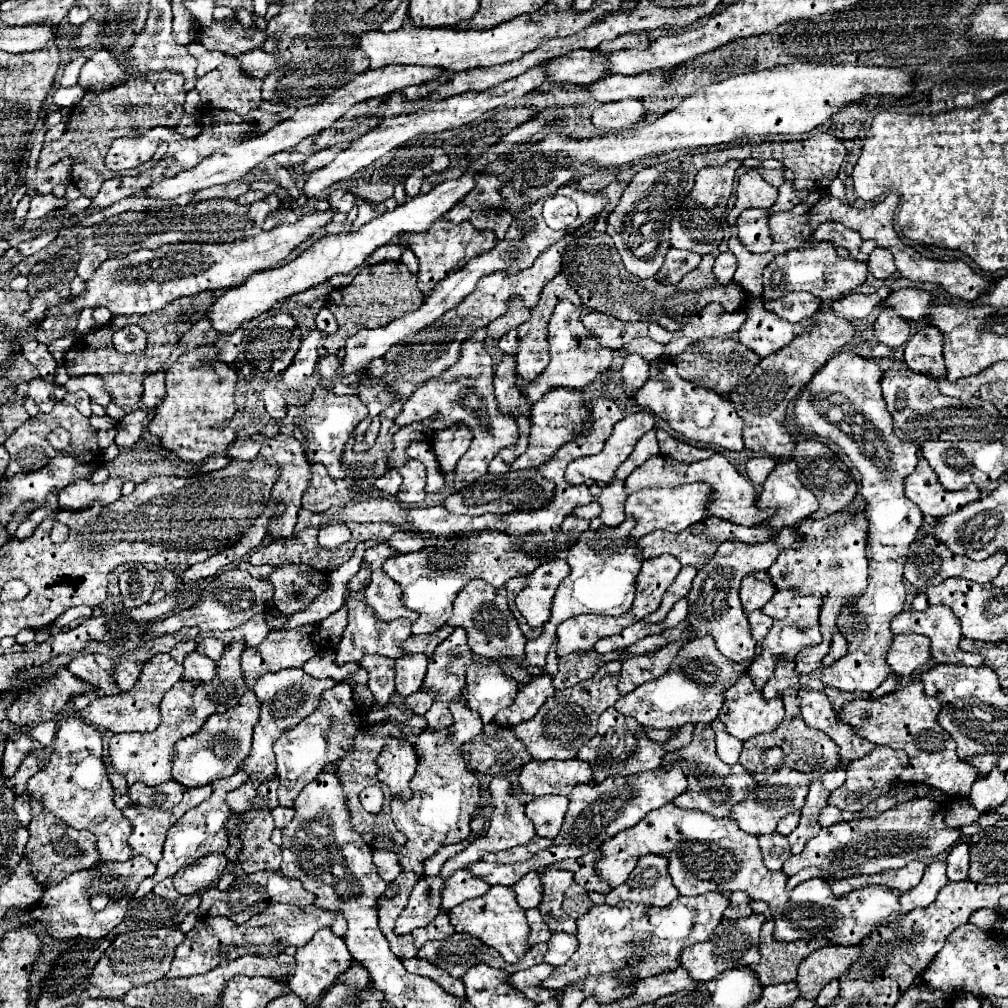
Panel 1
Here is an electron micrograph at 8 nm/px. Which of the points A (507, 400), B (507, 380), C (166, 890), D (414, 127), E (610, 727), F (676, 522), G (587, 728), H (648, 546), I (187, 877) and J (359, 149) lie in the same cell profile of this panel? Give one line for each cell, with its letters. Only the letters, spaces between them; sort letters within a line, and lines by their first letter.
A B
C
D J
E
F
G
H
I

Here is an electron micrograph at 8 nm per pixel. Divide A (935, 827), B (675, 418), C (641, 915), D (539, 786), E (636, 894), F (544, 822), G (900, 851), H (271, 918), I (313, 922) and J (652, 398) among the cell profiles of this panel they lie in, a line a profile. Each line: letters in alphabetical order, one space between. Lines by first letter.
A G
B J
C
D
E
F
H I

